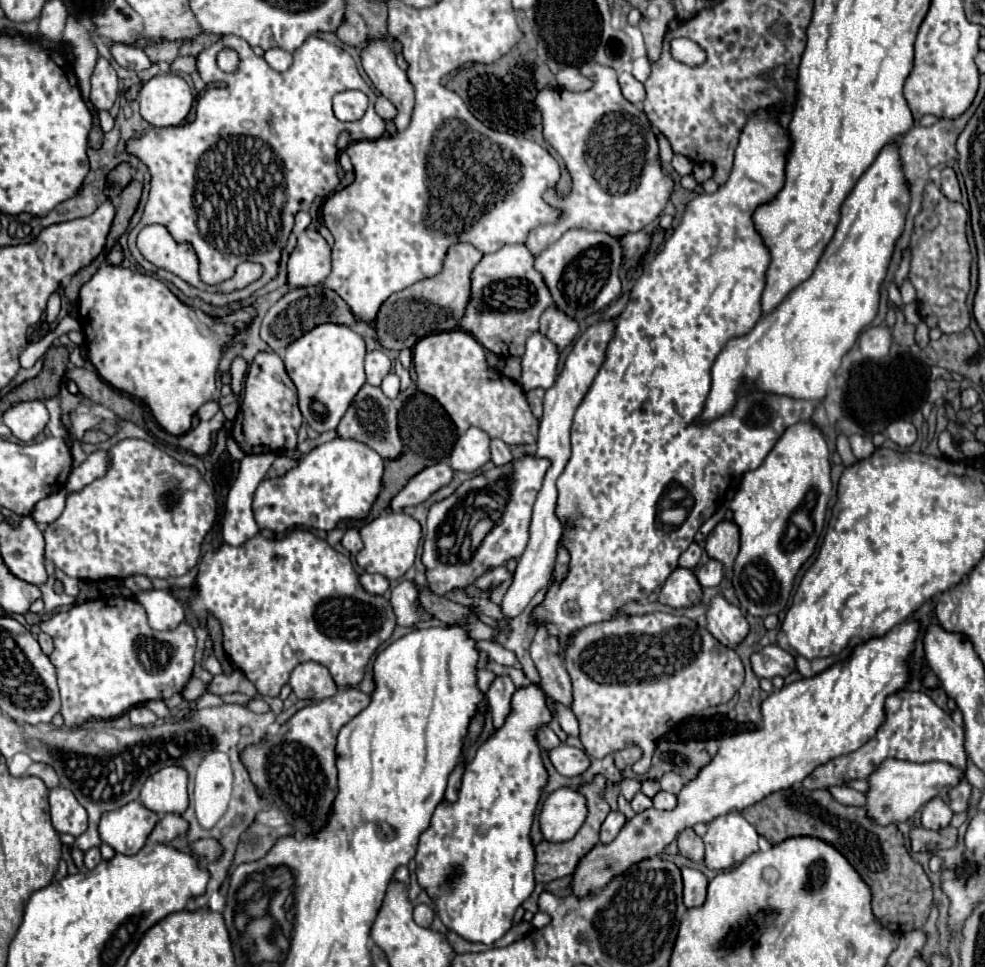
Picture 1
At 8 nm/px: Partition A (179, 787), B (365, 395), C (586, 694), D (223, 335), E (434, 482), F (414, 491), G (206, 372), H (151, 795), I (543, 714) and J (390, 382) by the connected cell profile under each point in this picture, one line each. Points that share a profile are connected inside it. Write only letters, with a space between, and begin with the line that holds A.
A H
B
C
D G
E F
I
J

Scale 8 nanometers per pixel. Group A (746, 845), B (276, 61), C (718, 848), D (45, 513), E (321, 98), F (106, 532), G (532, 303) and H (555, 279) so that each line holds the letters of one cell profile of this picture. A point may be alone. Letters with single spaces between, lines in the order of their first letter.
A C
B
D
E
F
G
H

